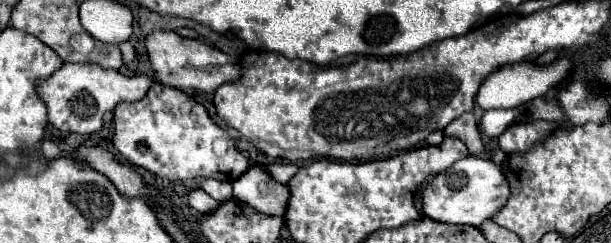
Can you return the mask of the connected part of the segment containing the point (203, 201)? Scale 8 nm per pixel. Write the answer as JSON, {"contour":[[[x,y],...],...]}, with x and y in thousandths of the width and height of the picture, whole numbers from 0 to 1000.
{"contour":[[[314,786],[314,794],[308,802],[308,835],[311,835],[311,852],[318,852],[318,860],[327,868],[327,877],[350,868],[350,860],[360,844],[354,819],[344,819],[334,786]]]}

